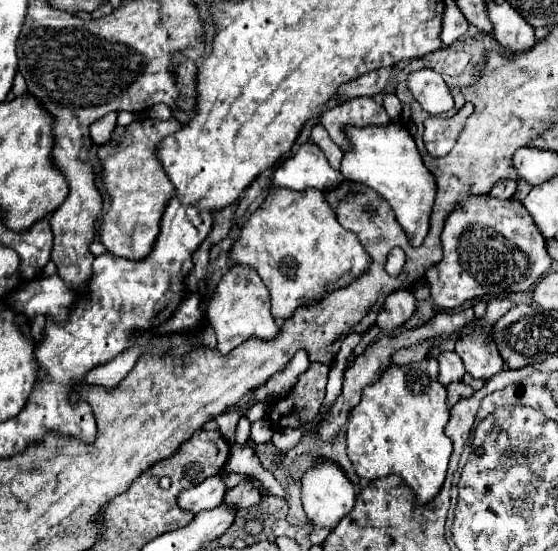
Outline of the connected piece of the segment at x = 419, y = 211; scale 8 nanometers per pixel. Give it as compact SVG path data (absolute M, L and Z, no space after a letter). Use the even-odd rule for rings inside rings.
M396 123L388 127L346 127L352 151L344 153L342 175L348 181L358 181L374 191L378 191L392 207L396 217L402 217L402 229L410 239L412 247L420 247L430 229L430 213L436 197L434 175L422 161L422 155L412 139L412 135Z

